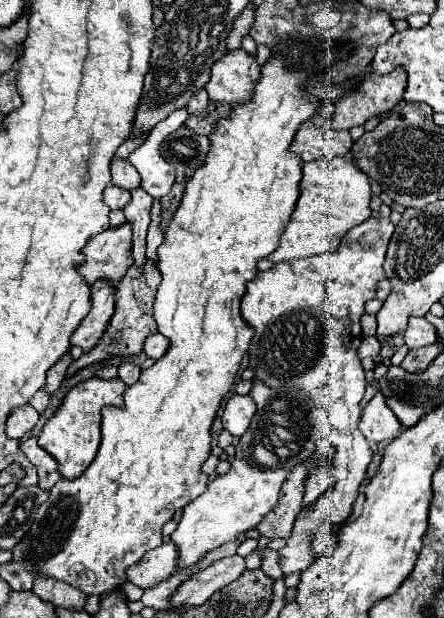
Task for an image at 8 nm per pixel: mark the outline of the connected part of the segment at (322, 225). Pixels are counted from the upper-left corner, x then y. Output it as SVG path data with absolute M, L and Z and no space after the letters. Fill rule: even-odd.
M332 157L316 159L302 165L300 181L300 199L294 207L294 213L280 237L278 249L268 255L272 263L302 259L312 255L322 255L334 251L342 237L364 219L372 215L370 209L372 187L370 177L360 171L350 157Z

